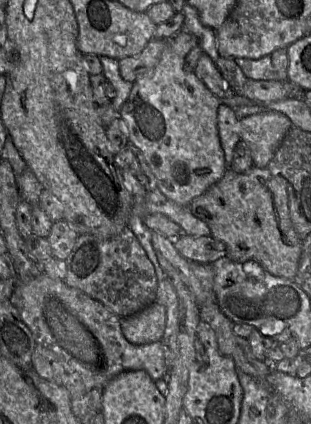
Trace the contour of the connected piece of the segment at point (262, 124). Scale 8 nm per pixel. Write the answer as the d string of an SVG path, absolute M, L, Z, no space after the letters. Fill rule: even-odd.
M267 110L239 119L237 133L250 149L254 166L267 168L292 126L283 113Z

